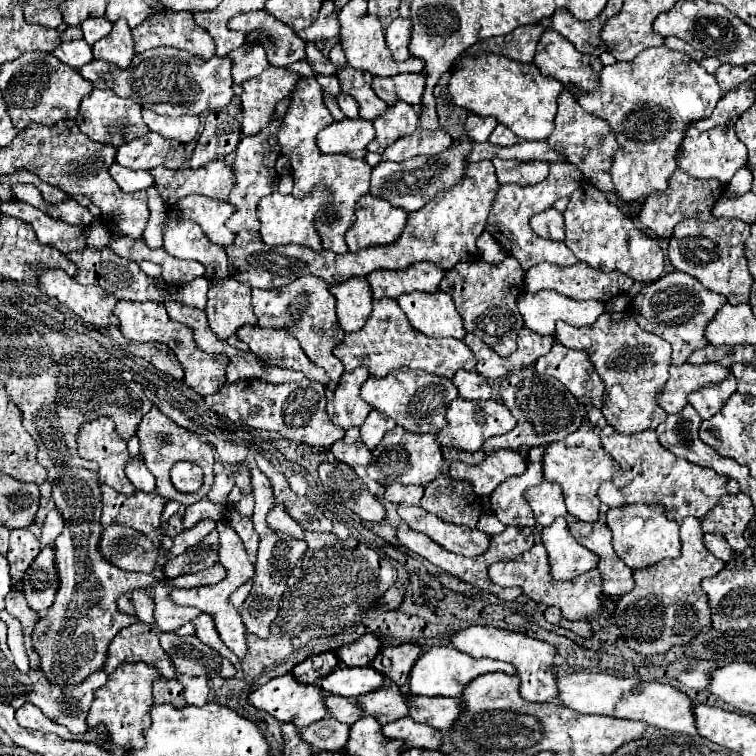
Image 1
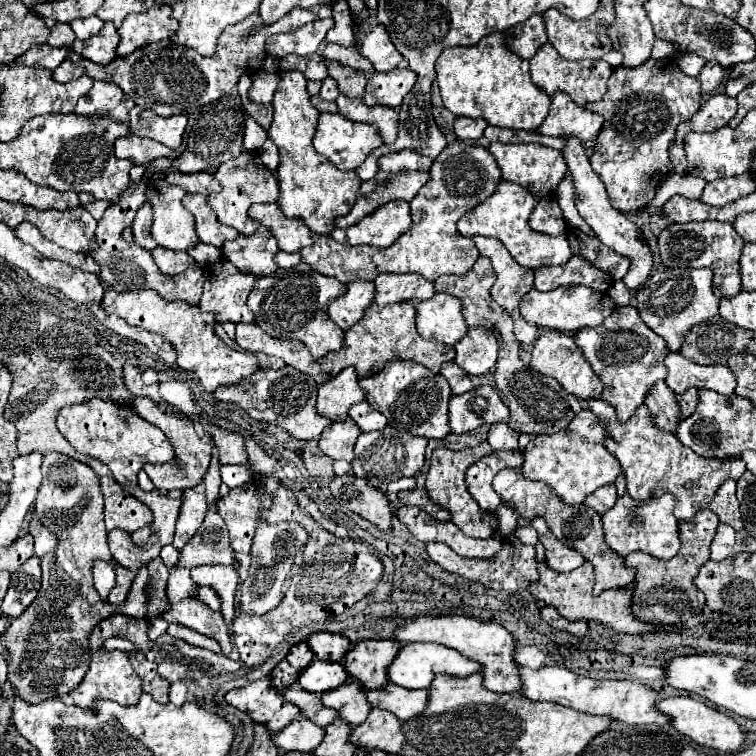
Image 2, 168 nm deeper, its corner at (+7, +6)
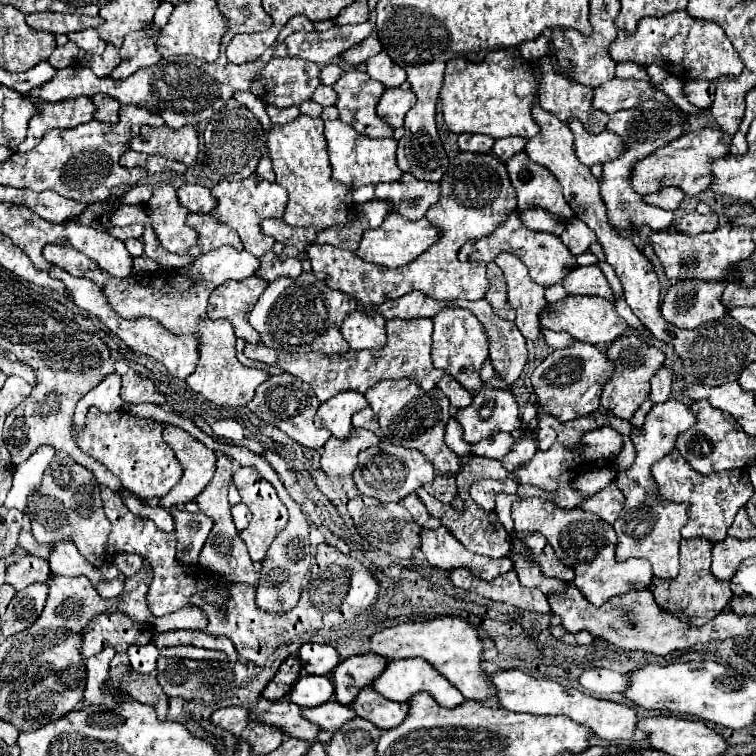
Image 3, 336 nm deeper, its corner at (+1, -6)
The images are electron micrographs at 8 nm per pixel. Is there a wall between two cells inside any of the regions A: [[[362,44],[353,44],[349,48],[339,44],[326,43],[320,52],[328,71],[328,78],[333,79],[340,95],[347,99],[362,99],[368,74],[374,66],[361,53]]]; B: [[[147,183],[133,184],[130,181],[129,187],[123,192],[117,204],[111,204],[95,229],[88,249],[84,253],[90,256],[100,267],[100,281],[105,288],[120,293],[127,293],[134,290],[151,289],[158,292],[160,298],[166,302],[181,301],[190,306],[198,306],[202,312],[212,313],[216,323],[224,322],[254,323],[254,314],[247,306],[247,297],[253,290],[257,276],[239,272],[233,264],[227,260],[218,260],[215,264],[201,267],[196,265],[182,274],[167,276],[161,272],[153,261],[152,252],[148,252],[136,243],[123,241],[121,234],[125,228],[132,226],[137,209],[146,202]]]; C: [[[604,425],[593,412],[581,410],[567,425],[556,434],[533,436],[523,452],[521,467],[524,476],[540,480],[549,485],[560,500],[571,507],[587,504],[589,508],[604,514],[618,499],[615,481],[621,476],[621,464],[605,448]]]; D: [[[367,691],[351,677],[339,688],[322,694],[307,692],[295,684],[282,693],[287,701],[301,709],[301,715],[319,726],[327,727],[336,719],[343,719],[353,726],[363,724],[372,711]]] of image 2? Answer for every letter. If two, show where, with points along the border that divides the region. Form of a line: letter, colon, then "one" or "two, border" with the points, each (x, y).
A: two, border (324, 59), (334, 59), (350, 67), (362, 69), (367, 74)
B: two, border (204, 267), (203, 286), (198, 305)
C: two, border (615, 485), (610, 484), (598, 487), (584, 500), (584, 503)
D: two, border (320, 694), (320, 699), (336, 710), (339, 718)

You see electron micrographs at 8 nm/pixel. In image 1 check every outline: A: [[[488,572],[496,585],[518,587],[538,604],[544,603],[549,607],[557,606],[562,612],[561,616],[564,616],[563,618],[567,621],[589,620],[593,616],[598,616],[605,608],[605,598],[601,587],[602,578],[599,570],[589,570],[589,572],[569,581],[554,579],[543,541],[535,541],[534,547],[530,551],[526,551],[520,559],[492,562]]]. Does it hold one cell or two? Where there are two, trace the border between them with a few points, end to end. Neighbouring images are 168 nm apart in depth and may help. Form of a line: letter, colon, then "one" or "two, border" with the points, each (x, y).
A: one

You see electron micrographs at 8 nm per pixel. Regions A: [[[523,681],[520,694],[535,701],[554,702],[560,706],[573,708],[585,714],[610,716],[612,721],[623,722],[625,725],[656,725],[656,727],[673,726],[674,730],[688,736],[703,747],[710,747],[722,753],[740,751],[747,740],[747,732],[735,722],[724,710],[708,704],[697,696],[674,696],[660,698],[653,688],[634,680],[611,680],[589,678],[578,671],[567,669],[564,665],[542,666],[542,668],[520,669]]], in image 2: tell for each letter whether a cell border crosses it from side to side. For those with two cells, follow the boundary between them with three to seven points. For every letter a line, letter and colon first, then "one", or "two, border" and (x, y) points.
A: two, border (660, 698), (655, 706), (669, 718), (670, 724)

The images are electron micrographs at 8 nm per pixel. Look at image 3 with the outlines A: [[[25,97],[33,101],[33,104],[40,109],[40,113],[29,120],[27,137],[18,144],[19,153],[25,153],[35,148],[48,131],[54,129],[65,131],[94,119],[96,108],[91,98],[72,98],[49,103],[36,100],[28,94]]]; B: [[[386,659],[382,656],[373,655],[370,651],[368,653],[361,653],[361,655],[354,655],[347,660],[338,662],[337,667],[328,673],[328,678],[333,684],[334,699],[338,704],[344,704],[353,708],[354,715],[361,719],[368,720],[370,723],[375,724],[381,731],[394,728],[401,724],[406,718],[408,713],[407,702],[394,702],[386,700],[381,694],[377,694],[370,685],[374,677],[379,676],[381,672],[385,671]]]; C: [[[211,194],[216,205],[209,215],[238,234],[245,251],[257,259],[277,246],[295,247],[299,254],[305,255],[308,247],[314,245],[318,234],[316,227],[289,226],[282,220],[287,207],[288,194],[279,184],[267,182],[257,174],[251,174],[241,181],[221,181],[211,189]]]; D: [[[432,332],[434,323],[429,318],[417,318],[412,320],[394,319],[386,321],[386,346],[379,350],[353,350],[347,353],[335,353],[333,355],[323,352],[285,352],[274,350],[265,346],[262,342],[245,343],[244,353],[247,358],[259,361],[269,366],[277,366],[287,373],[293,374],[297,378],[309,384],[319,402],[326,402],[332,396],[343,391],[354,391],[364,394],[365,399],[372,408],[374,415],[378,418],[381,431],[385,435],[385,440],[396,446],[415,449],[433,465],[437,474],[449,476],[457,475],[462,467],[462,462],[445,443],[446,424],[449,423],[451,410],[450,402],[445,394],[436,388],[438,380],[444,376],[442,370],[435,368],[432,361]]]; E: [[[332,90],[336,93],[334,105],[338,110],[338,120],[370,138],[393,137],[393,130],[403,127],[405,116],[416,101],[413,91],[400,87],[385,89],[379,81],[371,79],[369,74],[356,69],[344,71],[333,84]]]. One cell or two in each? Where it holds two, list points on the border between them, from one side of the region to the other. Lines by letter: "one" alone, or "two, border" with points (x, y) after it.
A: one
B: two, border (369, 687), (363, 686), (356, 693), (350, 705)
C: two, border (281, 219), (267, 218), (260, 225), (261, 230), (269, 235), (277, 245)
D: two, border (435, 387), (425, 390), (411, 379), (387, 378), (377, 381), (364, 395)
E: two, border (385, 89), (376, 104), (375, 110), (393, 129)

